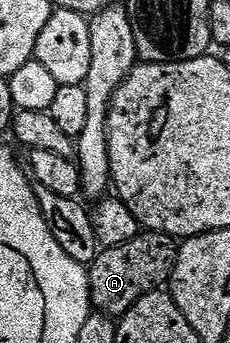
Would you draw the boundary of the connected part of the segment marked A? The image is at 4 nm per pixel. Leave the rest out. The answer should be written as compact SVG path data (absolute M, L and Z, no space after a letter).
M142 232L129 242L103 249L103 254L88 266L93 309L106 316L121 316L128 313L144 295L157 291L161 287L158 285L167 281L176 254L170 242L172 238L169 234Z

